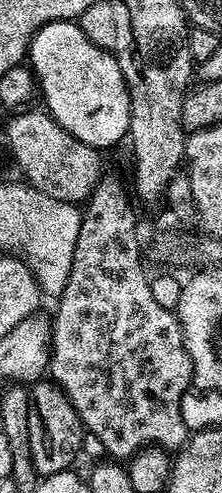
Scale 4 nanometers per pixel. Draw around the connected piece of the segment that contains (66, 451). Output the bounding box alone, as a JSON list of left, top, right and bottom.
[27,379,85,477]

